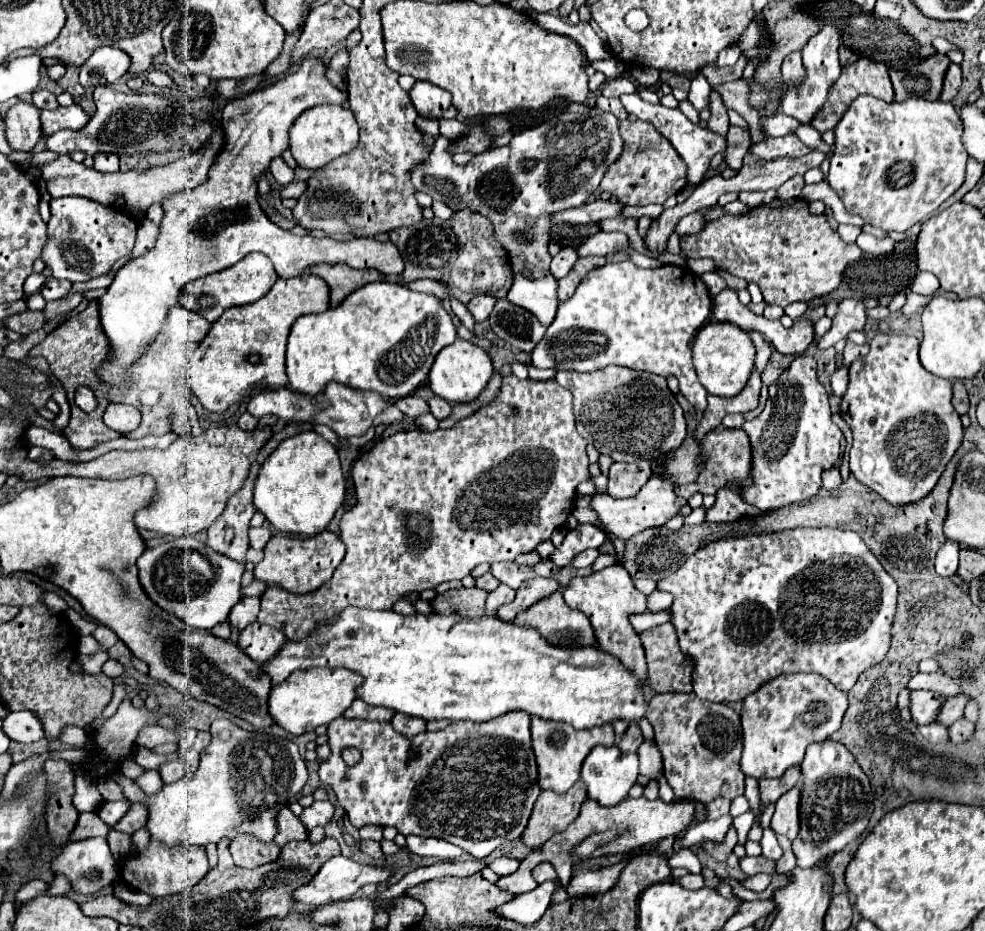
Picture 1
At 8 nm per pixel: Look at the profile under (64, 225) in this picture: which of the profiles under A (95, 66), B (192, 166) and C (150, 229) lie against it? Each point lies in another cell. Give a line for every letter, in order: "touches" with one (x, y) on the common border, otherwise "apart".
A: apart
B: touches (84, 197)
C: touches (135, 238)

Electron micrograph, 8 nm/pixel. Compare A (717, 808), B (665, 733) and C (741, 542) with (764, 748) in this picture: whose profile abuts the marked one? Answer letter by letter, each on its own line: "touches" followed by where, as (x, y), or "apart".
A: apart
B: touches (742, 746)
C: touches (800, 672)

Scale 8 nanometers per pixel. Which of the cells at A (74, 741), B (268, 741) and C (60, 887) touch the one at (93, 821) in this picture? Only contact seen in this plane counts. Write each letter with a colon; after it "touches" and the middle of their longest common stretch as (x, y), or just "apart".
A: apart
B: apart
C: apart

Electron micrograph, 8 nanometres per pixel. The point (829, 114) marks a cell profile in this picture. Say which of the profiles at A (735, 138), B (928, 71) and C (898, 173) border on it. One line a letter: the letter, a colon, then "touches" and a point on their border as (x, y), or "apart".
A: apart
B: touches (892, 84)
C: touches (855, 99)

